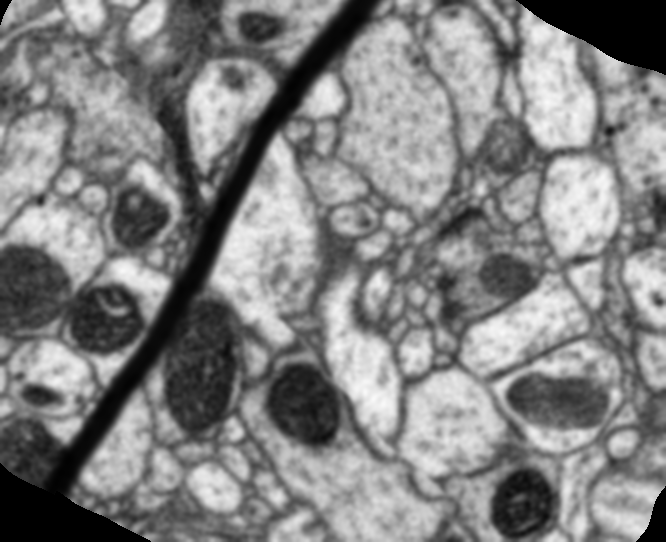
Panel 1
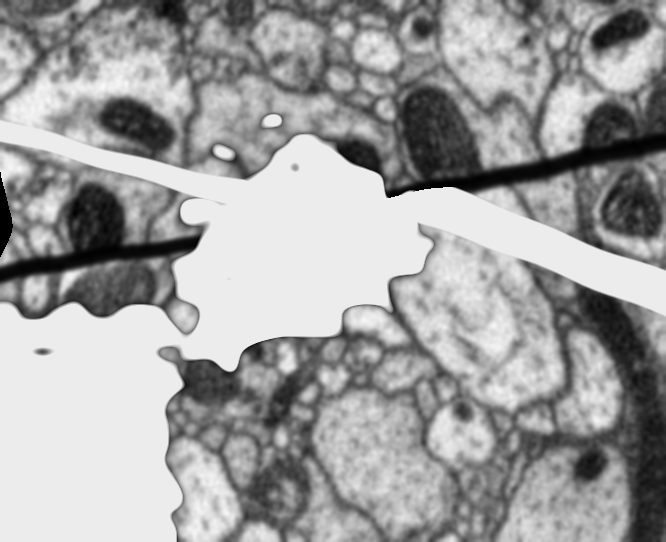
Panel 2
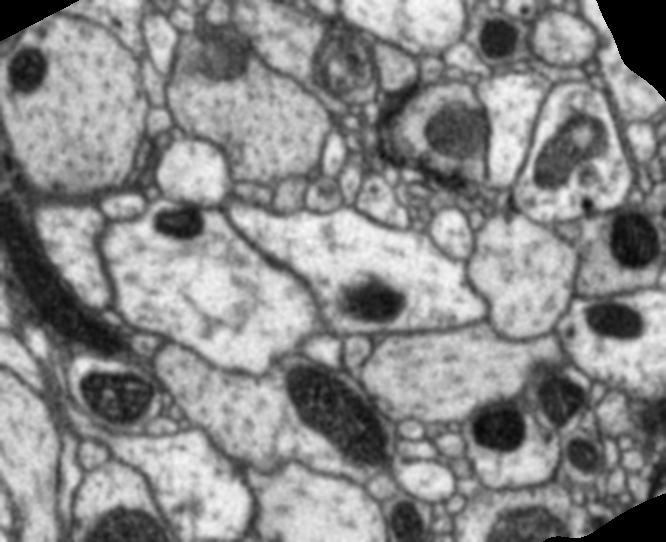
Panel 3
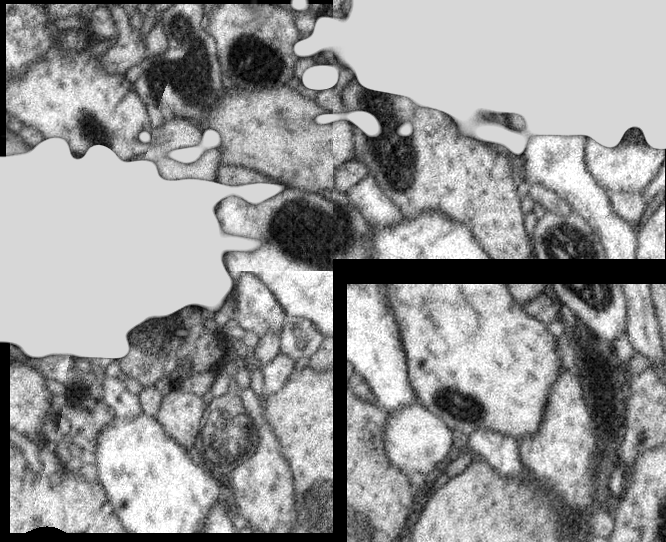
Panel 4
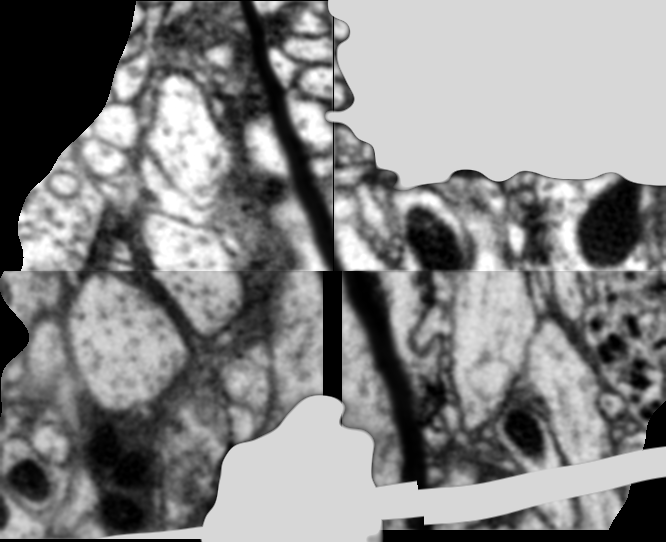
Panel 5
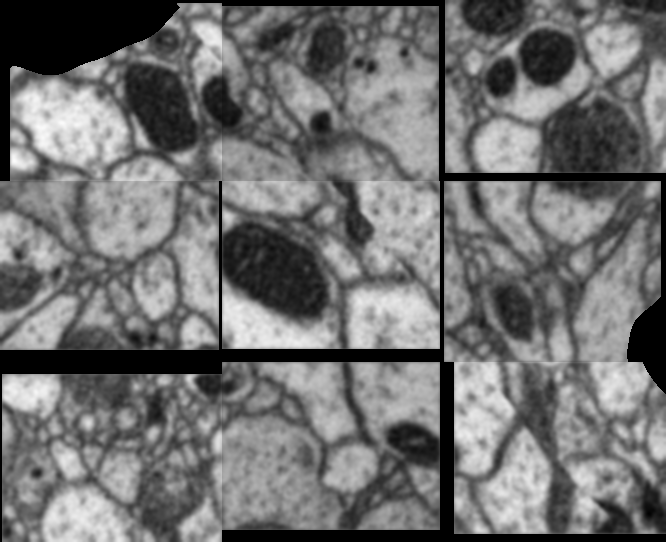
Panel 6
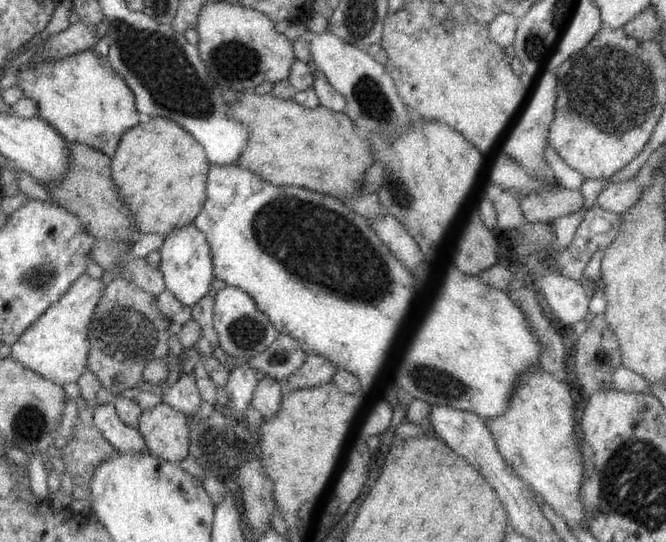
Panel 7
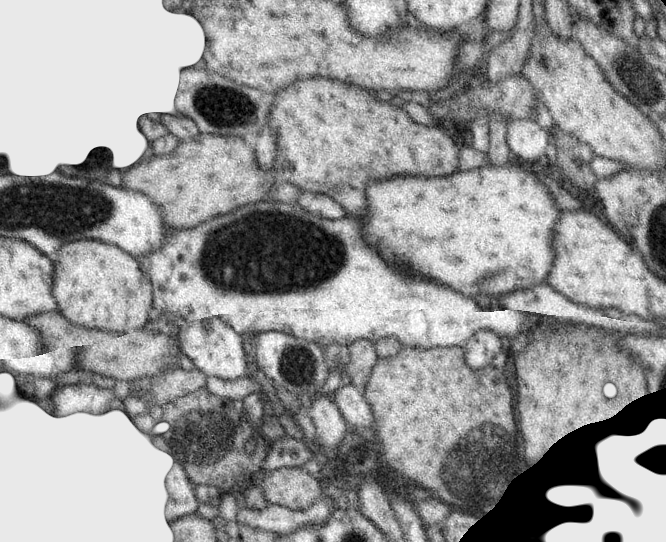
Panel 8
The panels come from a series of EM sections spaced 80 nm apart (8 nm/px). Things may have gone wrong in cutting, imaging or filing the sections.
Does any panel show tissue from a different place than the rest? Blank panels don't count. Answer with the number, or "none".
5

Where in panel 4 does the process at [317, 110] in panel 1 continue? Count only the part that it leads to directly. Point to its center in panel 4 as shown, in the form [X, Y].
[416, 441]

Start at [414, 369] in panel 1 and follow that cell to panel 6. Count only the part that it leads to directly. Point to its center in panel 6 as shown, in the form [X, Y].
[153, 282]

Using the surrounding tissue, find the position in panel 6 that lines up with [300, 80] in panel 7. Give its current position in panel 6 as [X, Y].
[260, 111]

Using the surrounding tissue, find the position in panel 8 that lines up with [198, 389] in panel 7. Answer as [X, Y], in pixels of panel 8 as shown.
[294, 435]

